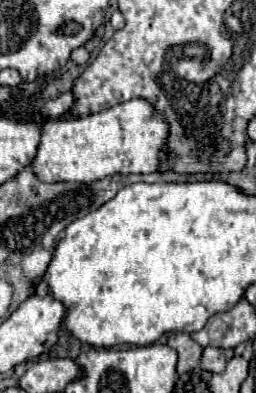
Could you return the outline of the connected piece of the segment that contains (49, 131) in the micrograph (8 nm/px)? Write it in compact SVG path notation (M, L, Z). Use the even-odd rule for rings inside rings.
M132 99L82 119L46 121L32 169L40 181L48 183L92 183L116 173L154 173L162 163L162 155L168 153L168 139L170 125L166 117L148 99Z

